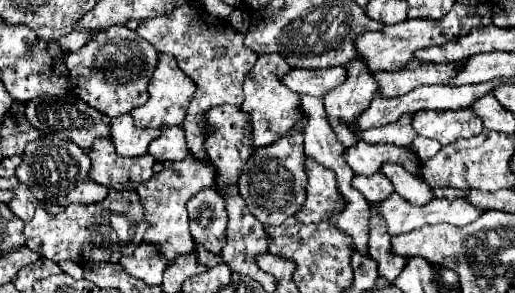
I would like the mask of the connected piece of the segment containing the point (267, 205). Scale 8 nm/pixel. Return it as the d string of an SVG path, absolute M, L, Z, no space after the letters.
M302 134L284 136L270 146L258 148L240 174L240 196L244 198L248 210L268 226L280 226L288 216L292 216L306 198L306 174L304 174L304 142Z

